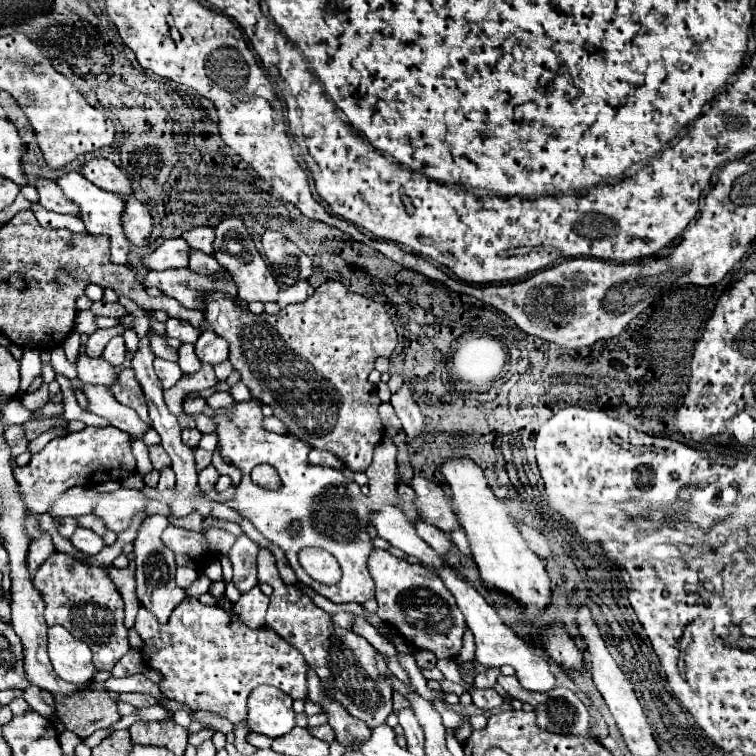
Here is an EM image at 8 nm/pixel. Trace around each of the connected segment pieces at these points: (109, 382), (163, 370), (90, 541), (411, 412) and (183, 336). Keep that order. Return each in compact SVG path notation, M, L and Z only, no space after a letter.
M80 356L78 358L78 378L82 382L90 382L90 384L102 384L106 388L114 386L116 382L116 370L104 360L104 358L88 358L88 356Z
M156 358L154 360L154 370L156 370L156 376L160 378L164 388L172 388L182 378L182 370L180 370L180 366L176 362Z
M76 528L76 532L72 534L70 542L78 552L82 552L86 556L94 556L104 548L102 538L96 532L88 530L88 528Z
M402 384L394 394L390 404L396 410L396 416L402 420L402 428L406 432L408 438L418 438L422 434L422 426L424 426L424 416L412 396L412 388L410 384Z
M170 318L166 322L166 332L170 338L176 338L180 342L190 342L190 344L194 344L196 338L202 334L202 330L198 326L192 326L190 322L182 322L176 318Z

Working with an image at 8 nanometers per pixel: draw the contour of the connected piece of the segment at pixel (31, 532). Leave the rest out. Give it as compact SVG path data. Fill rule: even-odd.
M28 512L28 518L24 520L24 528L28 530L28 538L30 538L30 540L36 540L36 538L40 538L40 534L44 532L44 530L40 528L38 514L34 514L34 512Z

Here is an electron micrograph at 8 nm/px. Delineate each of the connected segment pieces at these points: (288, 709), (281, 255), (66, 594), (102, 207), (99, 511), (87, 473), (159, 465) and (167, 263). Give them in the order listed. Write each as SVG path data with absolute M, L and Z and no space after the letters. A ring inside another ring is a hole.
M258 686L248 696L248 726L270 738L284 736L294 728L292 698L274 686Z
M266 230L262 234L262 248L272 266L272 274L280 284L294 286L312 276L312 260L282 232Z
M54 552L34 574L36 590L44 598L44 618L48 626L60 624L72 632L78 640L90 646L96 670L112 670L114 664L130 650L128 632L122 624L124 602L108 572L98 566L86 566L72 556Z
M70 172L70 174L64 174L60 180L58 180L58 186L64 190L64 194L76 202L82 210L82 220L86 224L86 230L90 234L104 234L110 238L110 252L112 252L112 262L114 264L126 264L126 256L128 256L128 250L130 250L130 242L128 238L124 236L124 230L122 230L122 212L124 212L124 206L126 206L126 198L120 196L120 194L112 194L112 192L106 192L106 190L100 190L98 186L94 186L90 180L86 180L82 174L76 174L76 172Z
M118 488L114 492L106 492L98 496L98 504L94 514L104 520L106 528L114 532L122 532L128 528L132 516L146 508L146 496L142 490Z
M88 426L82 432L70 432L64 438L56 438L46 444L46 448L32 456L30 464L16 466L14 478L20 484L20 492L30 506L30 498L52 498L68 488L96 486L100 480L124 480L136 474L136 460L130 450L130 436L114 426L94 428Z
M150 446L150 448L148 448L148 452L150 452L152 466L154 466L156 470L162 470L162 468L170 466L170 458L168 458L168 454L164 452L164 448L162 448L162 446Z
M182 238L164 240L154 252L142 258L144 266L150 270L168 270L168 268L188 268L190 246Z

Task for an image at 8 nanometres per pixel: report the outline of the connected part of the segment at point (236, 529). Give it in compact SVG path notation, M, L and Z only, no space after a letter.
M206 517L205 521L208 524L208 529L212 528L212 527L217 527L217 528L223 529L223 530L233 534L236 537L243 534L242 529L236 523L223 521L223 520L216 520L211 517Z

